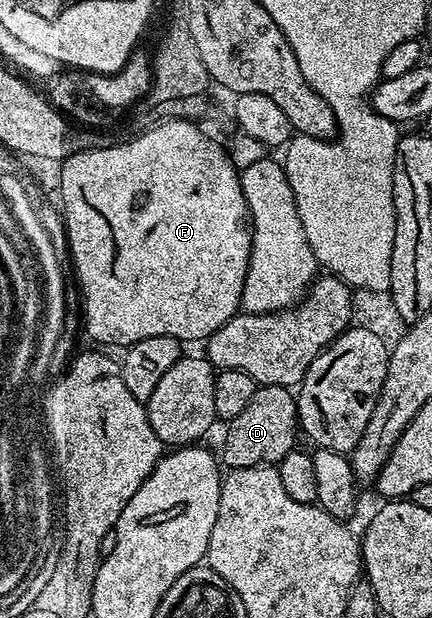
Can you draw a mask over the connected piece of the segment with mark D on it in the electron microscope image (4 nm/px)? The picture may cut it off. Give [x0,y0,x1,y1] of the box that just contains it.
[222,384,298,469]

